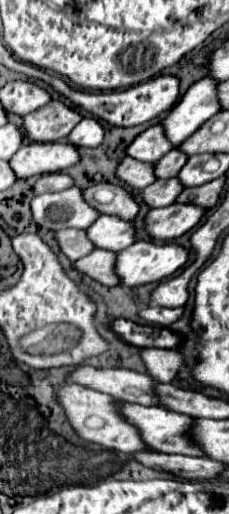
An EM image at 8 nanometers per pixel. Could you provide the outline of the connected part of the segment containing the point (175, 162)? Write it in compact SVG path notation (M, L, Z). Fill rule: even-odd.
M172 149L168 151L158 163L156 163L156 177L158 179L170 179L176 177L180 173L180 169L184 167L184 163L188 161L188 155L184 155L180 149Z

